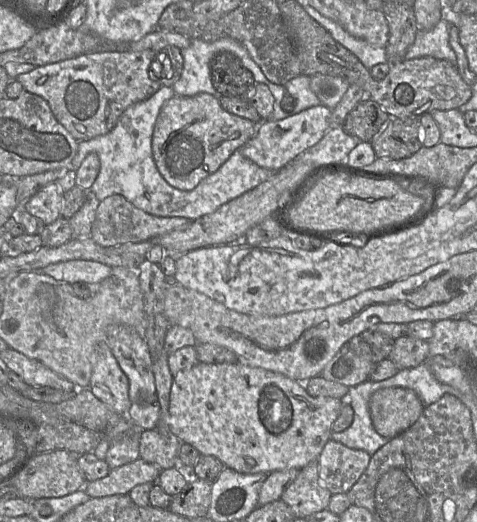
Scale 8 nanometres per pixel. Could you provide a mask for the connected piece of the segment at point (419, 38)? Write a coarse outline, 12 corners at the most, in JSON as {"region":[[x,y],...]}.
{"region":[[443,18],[418,30],[404,59],[433,57],[457,67]]}

